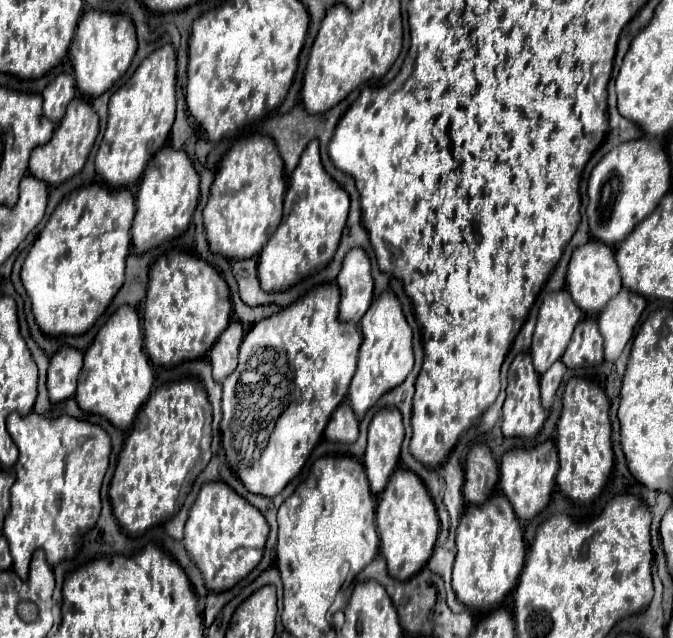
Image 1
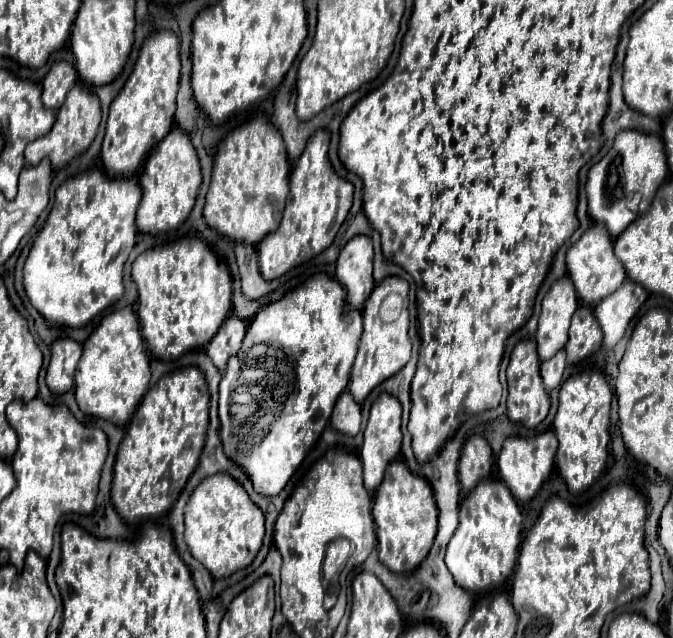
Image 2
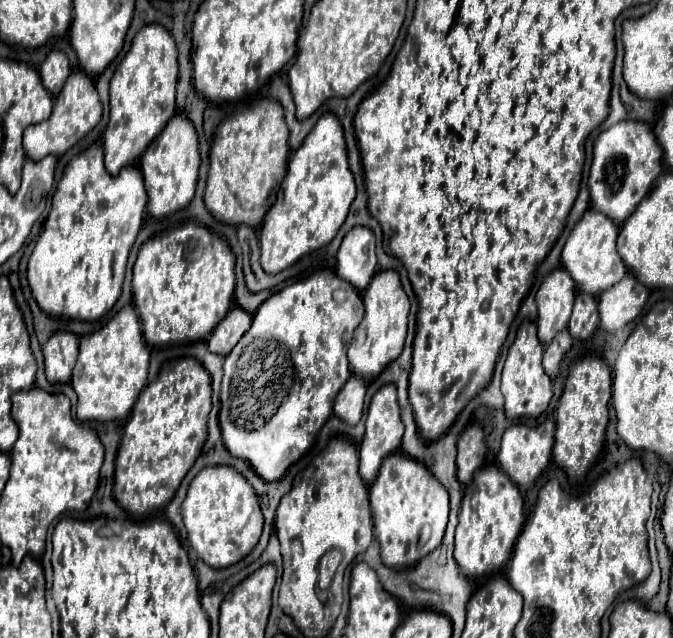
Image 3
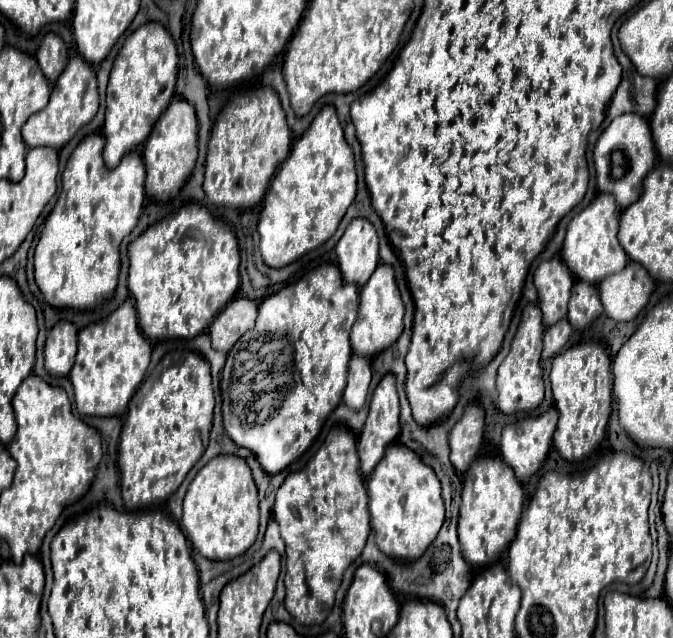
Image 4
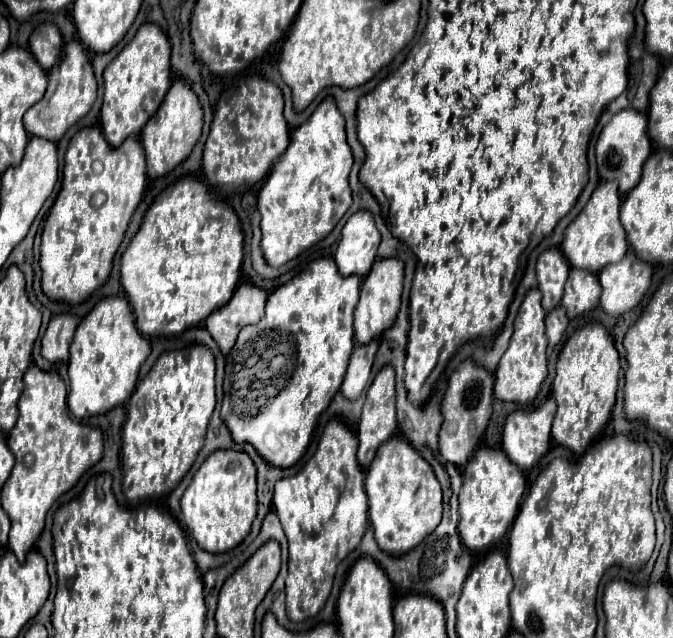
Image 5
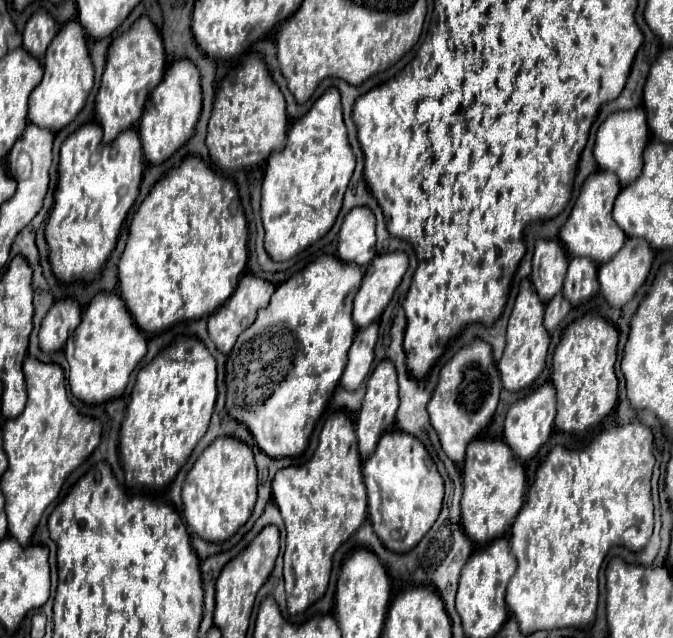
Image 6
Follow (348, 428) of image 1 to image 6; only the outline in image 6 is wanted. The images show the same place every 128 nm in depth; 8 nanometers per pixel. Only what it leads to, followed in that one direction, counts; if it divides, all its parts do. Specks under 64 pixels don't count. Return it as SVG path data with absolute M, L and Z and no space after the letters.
M370 324L364 330L358 330L354 344L348 352L348 364L342 374L340 386L346 390L358 390L360 384L366 380L372 360L374 360L374 344L378 340L378 324Z

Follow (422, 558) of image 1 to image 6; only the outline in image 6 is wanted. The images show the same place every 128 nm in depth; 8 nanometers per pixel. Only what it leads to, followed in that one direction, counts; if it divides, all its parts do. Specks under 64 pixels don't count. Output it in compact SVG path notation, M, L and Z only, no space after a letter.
M400 430L386 432L376 452L362 466L368 490L368 514L382 544L398 554L412 550L432 528L444 498L444 484L430 454L414 436Z

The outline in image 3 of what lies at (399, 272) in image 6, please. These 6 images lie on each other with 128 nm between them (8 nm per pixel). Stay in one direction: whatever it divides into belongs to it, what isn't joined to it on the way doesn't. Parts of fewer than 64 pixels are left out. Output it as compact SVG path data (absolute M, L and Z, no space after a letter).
M394 270L378 272L372 278L372 284L362 294L366 314L364 320L354 330L354 340L348 348L348 360L358 378L364 382L370 382L372 378L380 376L382 370L400 356L406 340L406 320L410 310L410 300L404 294L404 288L400 284L400 278Z

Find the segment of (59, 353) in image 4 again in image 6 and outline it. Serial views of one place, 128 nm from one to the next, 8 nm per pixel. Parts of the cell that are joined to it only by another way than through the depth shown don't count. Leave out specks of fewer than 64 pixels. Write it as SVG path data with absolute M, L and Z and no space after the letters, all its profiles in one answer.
M74 300L56 302L42 320L42 328L38 336L40 350L46 354L62 350L68 334L74 332L76 326L80 324L80 316L82 316L80 306Z

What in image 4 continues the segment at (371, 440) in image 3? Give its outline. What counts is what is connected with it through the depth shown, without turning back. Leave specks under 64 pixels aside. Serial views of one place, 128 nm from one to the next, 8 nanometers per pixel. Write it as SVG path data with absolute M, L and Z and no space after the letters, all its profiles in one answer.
M386 374L376 386L370 402L368 420L358 440L360 470L364 476L370 476L374 466L384 456L384 450L396 442L400 434L400 402L396 392L396 380L392 374Z

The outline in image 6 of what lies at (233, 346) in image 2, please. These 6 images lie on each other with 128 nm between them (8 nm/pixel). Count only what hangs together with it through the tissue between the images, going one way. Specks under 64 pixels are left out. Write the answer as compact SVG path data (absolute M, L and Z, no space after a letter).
M244 274L236 292L230 296L228 304L224 304L224 308L218 308L210 318L208 318L208 334L212 338L212 342L216 344L216 348L222 352L222 354L228 354L236 342L236 338L256 320L256 314L260 308L266 308L268 302L270 302L270 296L274 292L274 284L262 280L262 278L256 278L252 274Z

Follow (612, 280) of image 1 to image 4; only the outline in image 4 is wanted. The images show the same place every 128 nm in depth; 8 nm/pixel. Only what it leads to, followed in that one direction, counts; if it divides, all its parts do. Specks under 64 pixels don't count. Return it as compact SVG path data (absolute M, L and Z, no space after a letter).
M598 194L582 212L578 212L570 220L560 258L564 260L564 264L570 268L570 272L576 278L598 286L600 280L604 280L610 274L620 272L624 268L624 264L628 262L628 256L624 256L620 242L616 238L618 214L620 214L620 210L616 208L616 204L612 204L612 196Z

